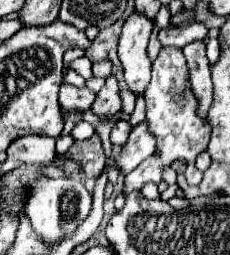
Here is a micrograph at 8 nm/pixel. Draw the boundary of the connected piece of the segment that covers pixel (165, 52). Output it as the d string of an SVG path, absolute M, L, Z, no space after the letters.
M163 47L161 49L161 53L155 59L153 69L151 69L151 81L149 81L149 87L145 91L145 103L147 103L147 121L151 125L151 131L157 137L157 149L159 149L161 157L157 159L153 155L153 157L145 159L129 175L125 175L125 193L139 191L149 181L159 183L161 181L161 169L169 167L171 161L175 161L175 159L187 161L187 183L199 185L203 173L195 169L193 161L201 151L207 149L211 129L209 129L209 123L201 121L195 113L197 111L197 99L191 91L189 71L187 71L187 63L185 63L181 49L177 49L177 47Z

